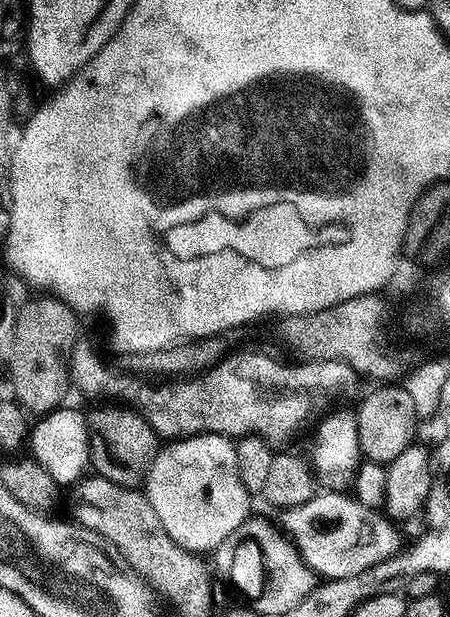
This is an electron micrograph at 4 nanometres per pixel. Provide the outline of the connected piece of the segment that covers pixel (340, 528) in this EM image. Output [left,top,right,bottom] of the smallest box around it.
[279,492,401,580]

